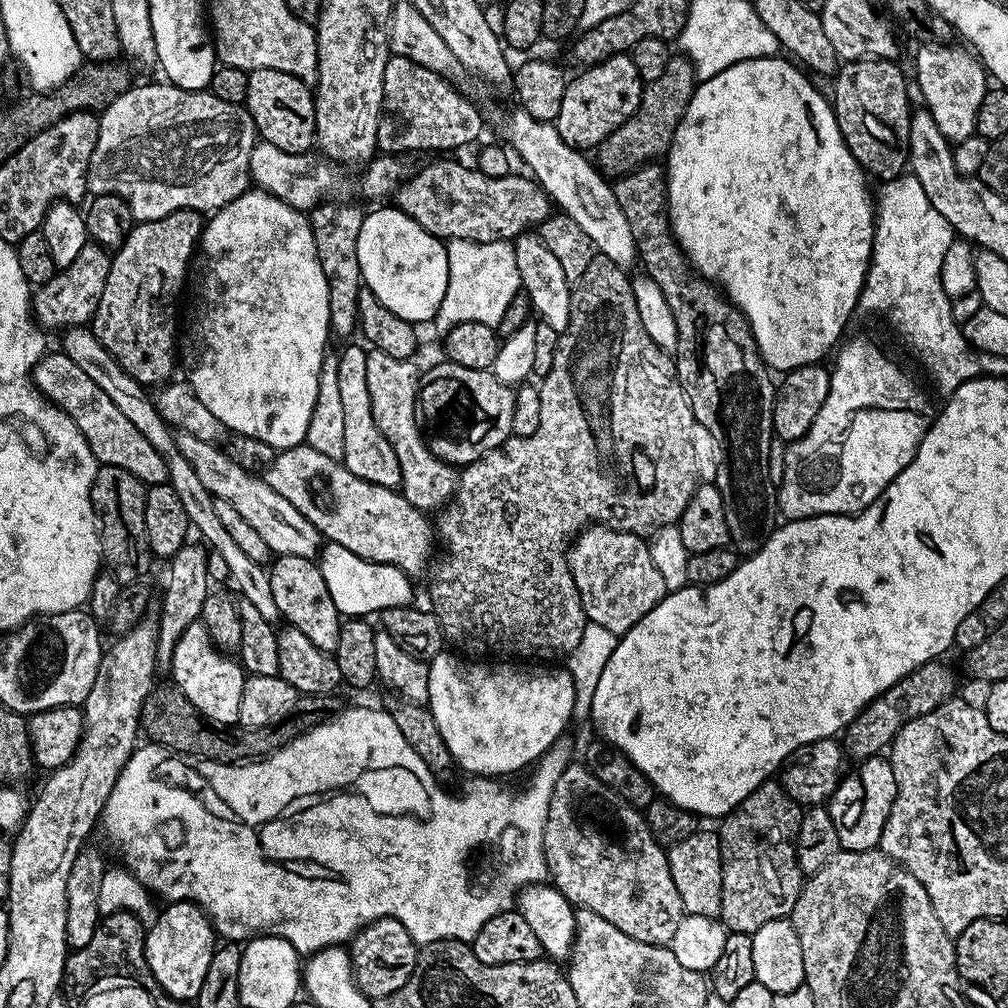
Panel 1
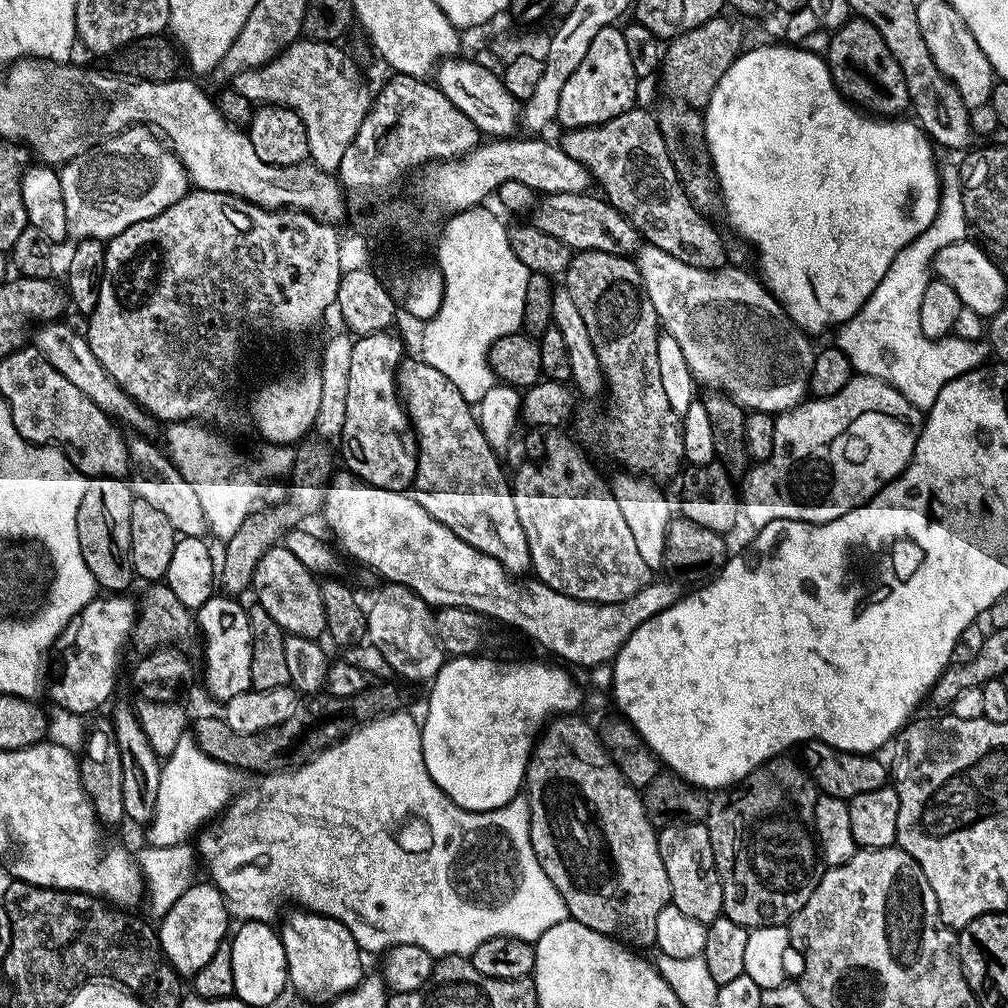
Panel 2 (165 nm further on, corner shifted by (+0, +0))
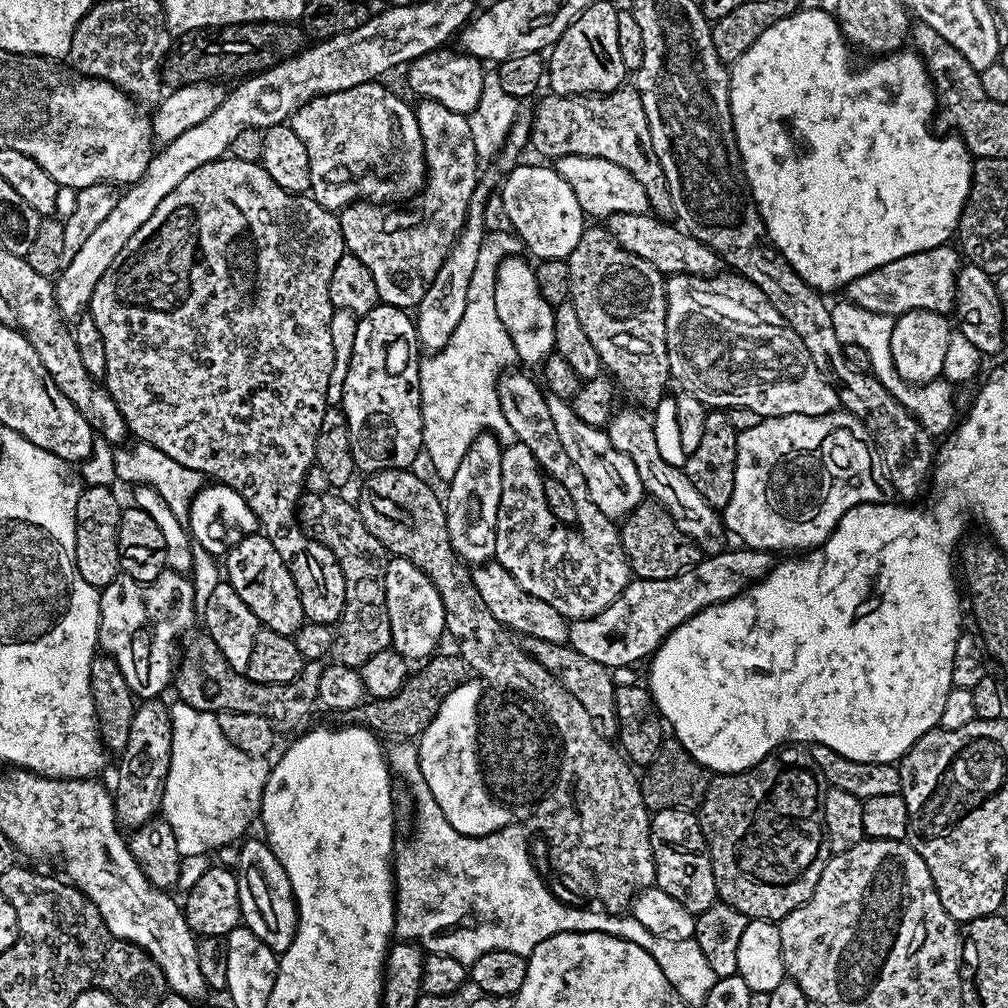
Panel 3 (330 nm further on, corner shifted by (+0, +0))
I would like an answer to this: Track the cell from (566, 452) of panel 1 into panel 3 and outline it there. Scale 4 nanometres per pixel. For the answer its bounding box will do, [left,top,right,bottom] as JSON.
[567,226,670,409]

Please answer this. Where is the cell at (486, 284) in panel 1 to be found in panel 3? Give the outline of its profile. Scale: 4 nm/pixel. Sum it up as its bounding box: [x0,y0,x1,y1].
[420,232,521,482]

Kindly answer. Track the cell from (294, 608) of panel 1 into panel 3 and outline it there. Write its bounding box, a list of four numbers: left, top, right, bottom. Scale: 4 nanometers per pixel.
[222,535,306,636]

